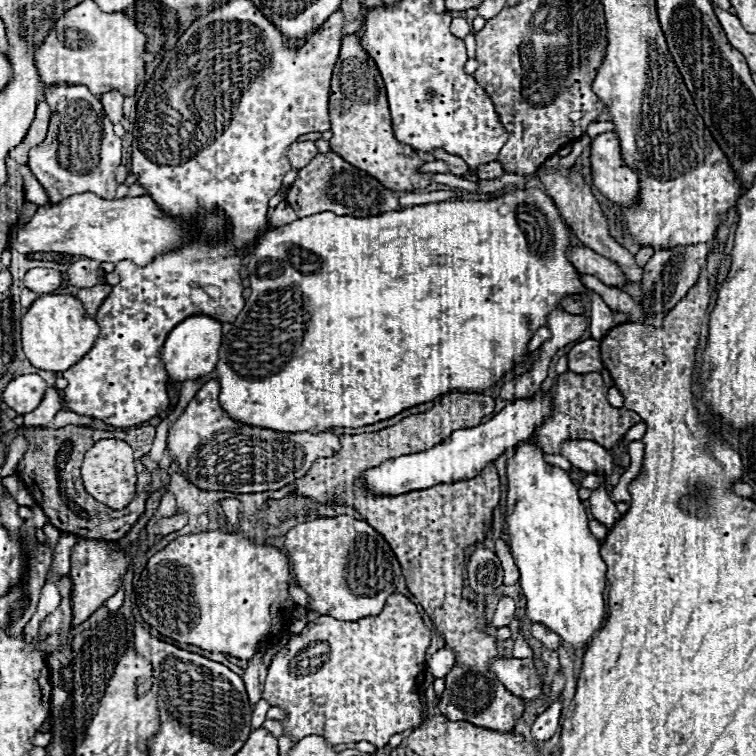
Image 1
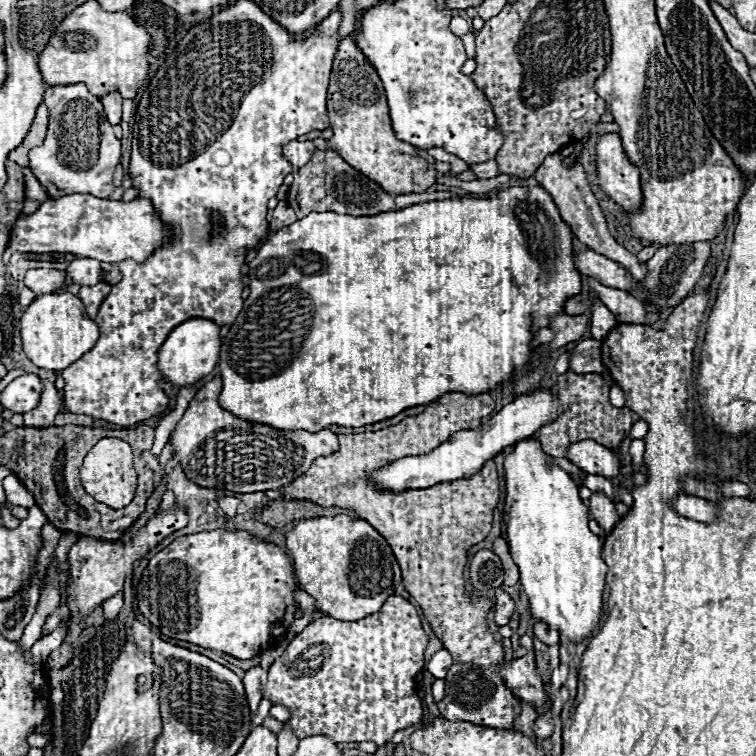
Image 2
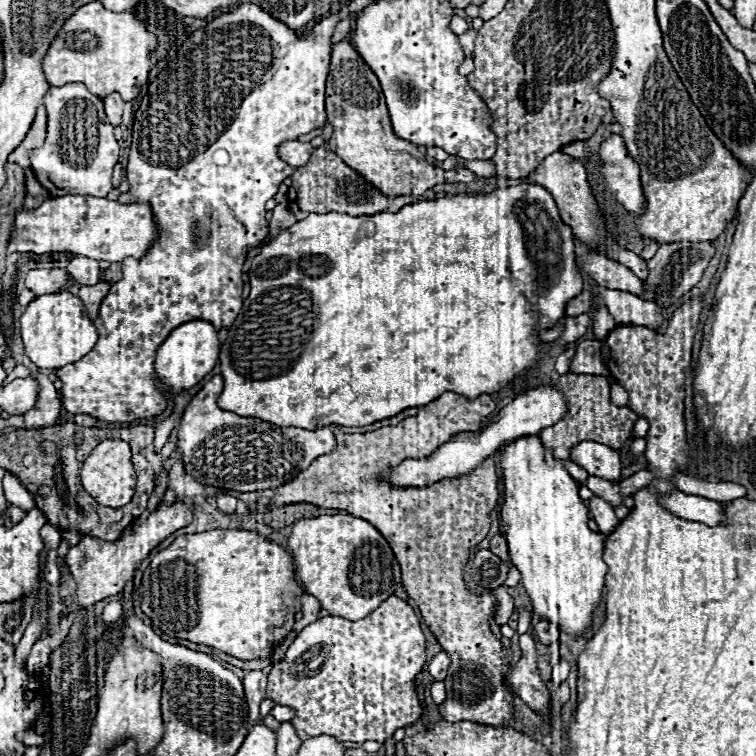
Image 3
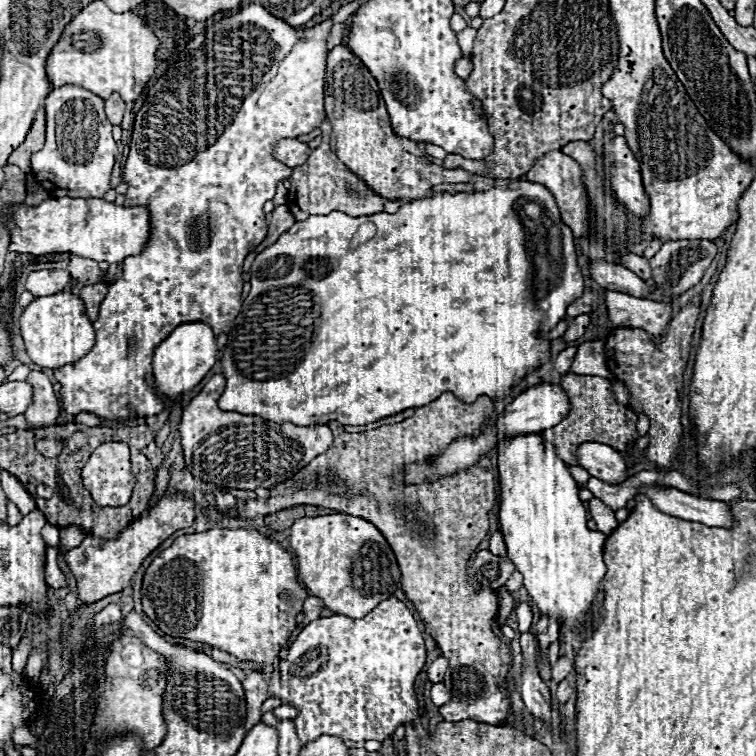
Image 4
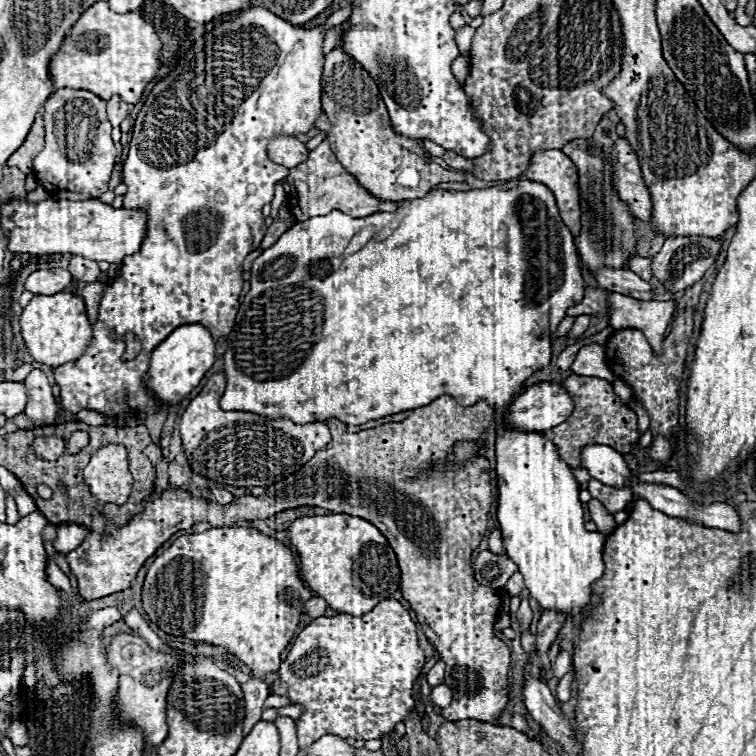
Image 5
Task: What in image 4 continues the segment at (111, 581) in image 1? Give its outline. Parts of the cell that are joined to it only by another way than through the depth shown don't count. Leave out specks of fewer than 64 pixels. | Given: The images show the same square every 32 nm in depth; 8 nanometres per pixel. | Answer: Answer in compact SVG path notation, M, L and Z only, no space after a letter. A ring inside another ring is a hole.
M174 494L170 500L164 496L156 502L154 508L148 510L146 518L136 518L130 522L116 540L104 540L88 534L80 546L66 552L68 568L72 570L78 582L78 600L82 604L92 604L106 596L118 594L126 588L126 584L134 578L134 572L140 568L142 560L152 554L168 536L172 536L180 528L188 528L192 520L202 512L202 506L192 502L182 494Z

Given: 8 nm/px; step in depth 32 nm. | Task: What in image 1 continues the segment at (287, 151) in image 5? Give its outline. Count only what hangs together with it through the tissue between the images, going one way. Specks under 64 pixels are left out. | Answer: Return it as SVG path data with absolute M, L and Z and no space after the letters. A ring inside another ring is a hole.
M306 140L306 142L294 142L288 150L288 160L292 164L292 168L304 168L304 164L308 164L312 160L312 156L318 154L318 148L314 146L314 142Z

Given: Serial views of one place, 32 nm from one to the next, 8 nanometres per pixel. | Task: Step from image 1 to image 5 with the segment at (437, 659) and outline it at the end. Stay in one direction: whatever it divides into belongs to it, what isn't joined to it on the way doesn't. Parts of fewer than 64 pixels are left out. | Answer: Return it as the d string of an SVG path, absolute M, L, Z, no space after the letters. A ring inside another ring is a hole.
M438 660L430 670L428 670L428 684L430 686L438 686L438 684L442 684L442 680L444 680L444 668L446 668L446 664L444 664L444 660Z

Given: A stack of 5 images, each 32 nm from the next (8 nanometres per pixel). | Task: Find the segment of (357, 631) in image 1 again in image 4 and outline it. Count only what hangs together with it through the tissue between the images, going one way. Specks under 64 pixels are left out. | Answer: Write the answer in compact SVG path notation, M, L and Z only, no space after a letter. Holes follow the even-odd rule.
M390 596L360 620L328 616L302 628L286 660L270 674L268 696L298 710L294 724L302 744L322 734L354 742L382 742L398 726L418 718L414 680L424 668L424 652L414 612Z

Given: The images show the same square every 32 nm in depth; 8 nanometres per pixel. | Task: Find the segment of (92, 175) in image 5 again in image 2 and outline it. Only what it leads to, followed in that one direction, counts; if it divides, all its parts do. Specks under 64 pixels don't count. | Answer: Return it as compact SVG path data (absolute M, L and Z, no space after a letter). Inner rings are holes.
M84 84L50 86L44 94L50 110L48 136L42 146L32 148L30 168L52 200L76 192L92 192L94 196L112 196L114 168L120 164L120 140L112 132L112 124L104 116L102 102L92 96Z

